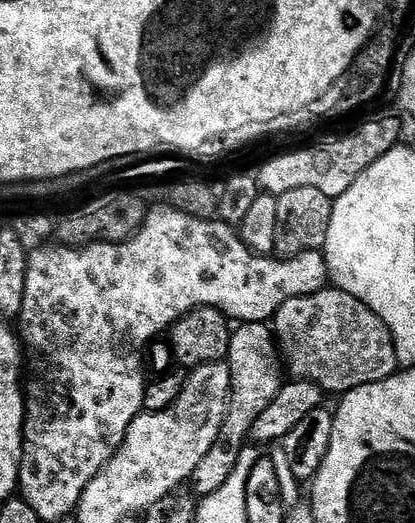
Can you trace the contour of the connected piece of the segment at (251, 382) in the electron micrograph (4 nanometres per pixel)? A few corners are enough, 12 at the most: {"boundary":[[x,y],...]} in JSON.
{"boundary":[[274,329],[229,337],[233,390],[221,439],[193,471],[197,498],[218,492],[242,459],[255,418],[283,383]]}

